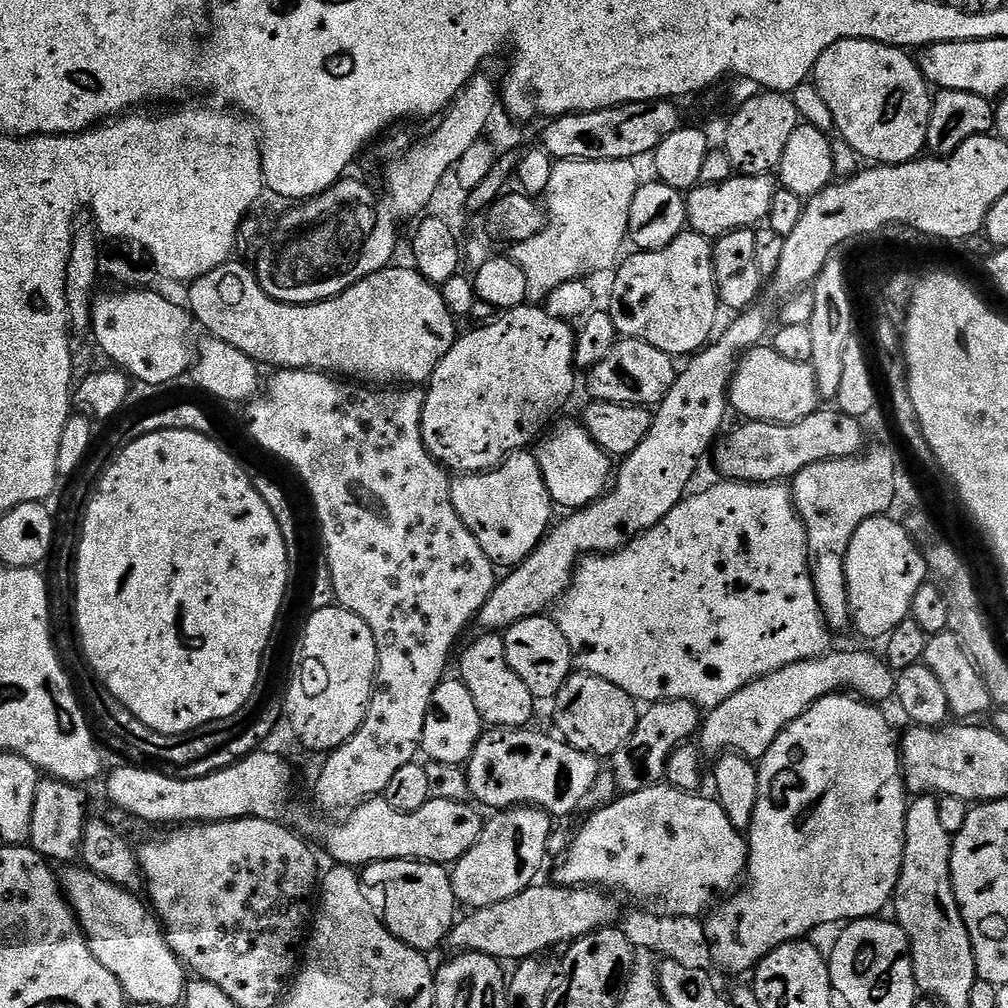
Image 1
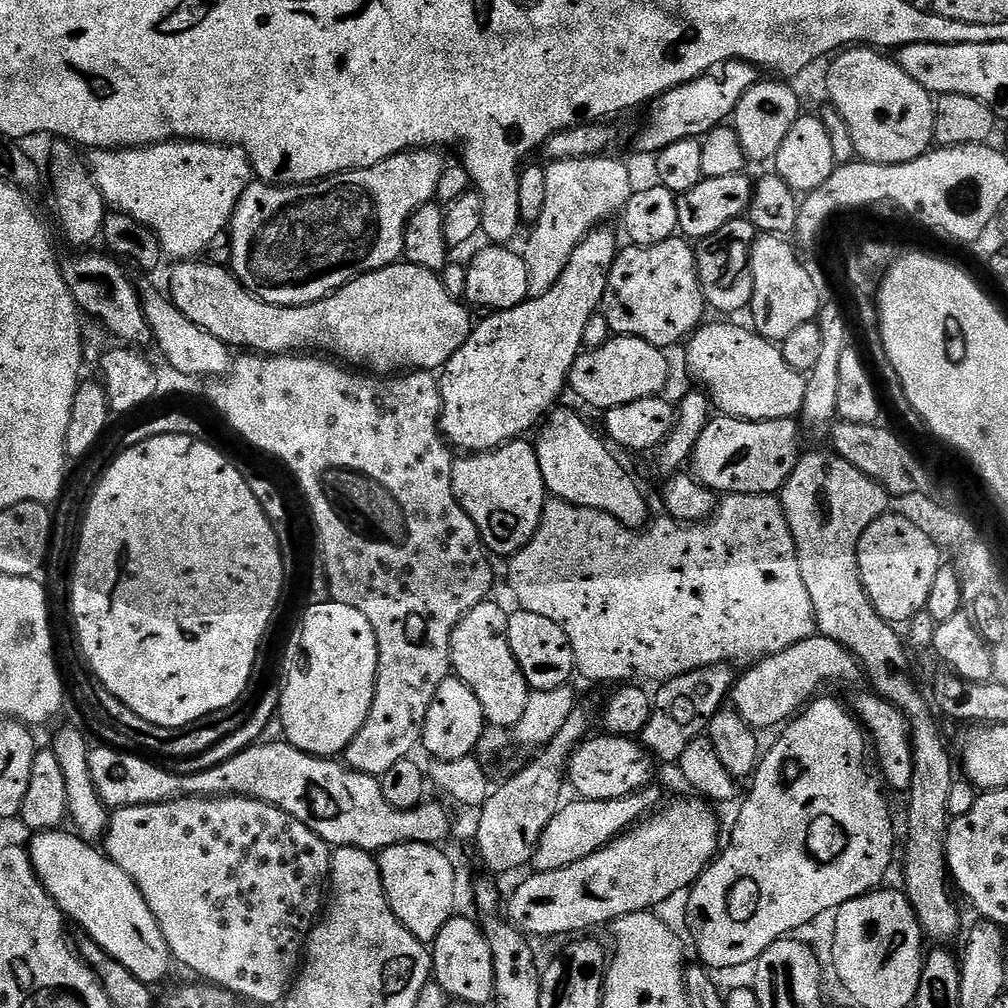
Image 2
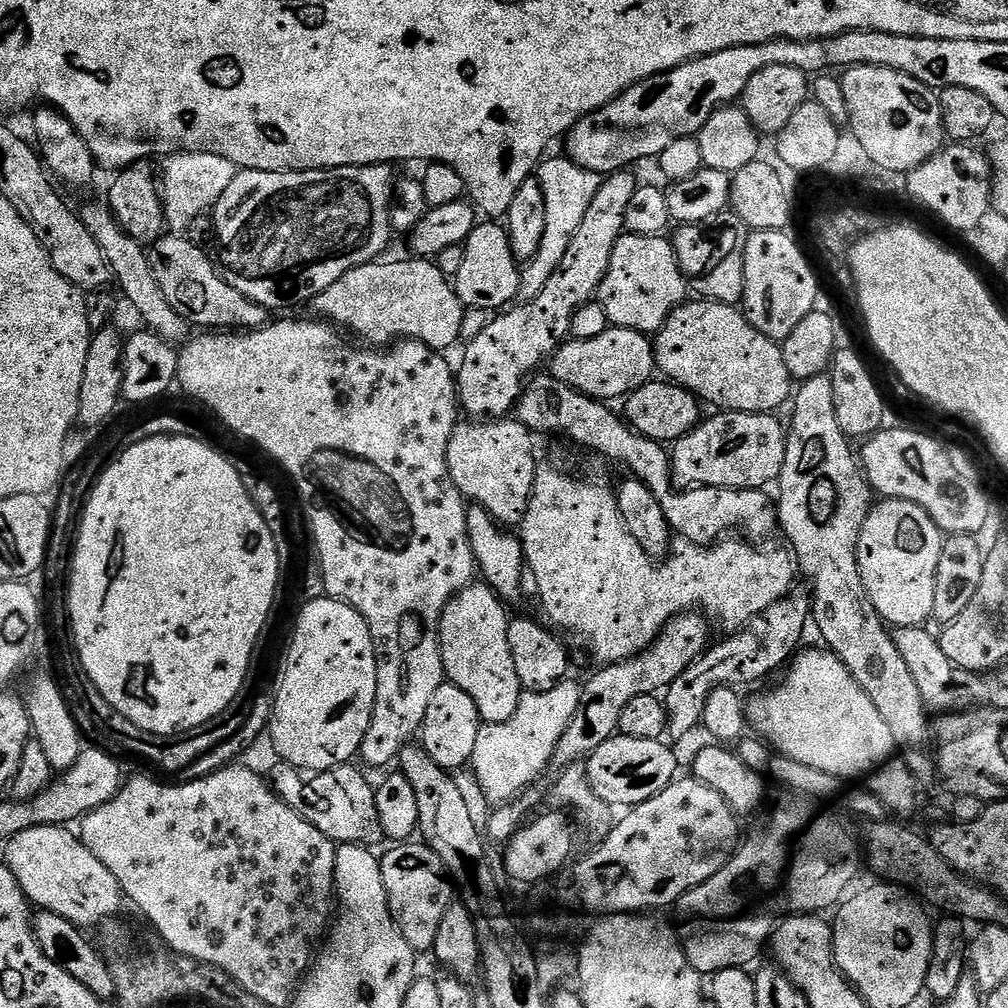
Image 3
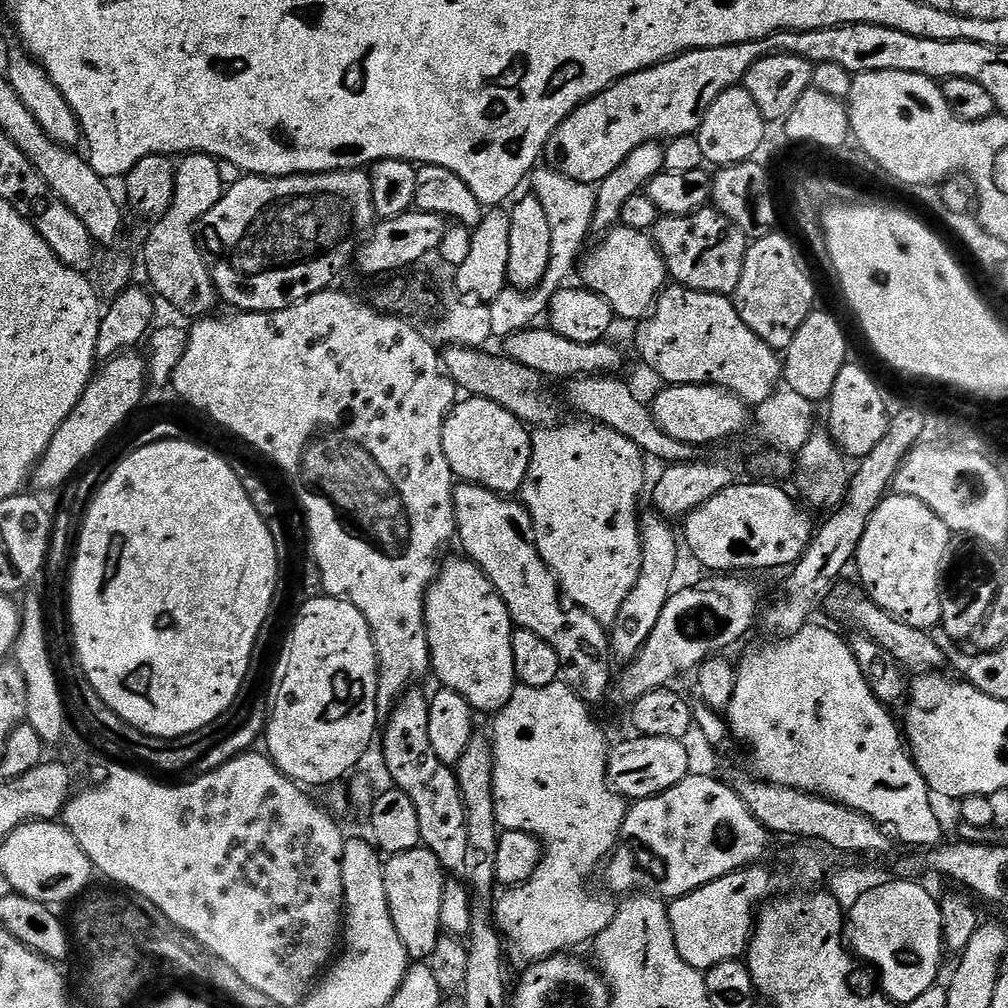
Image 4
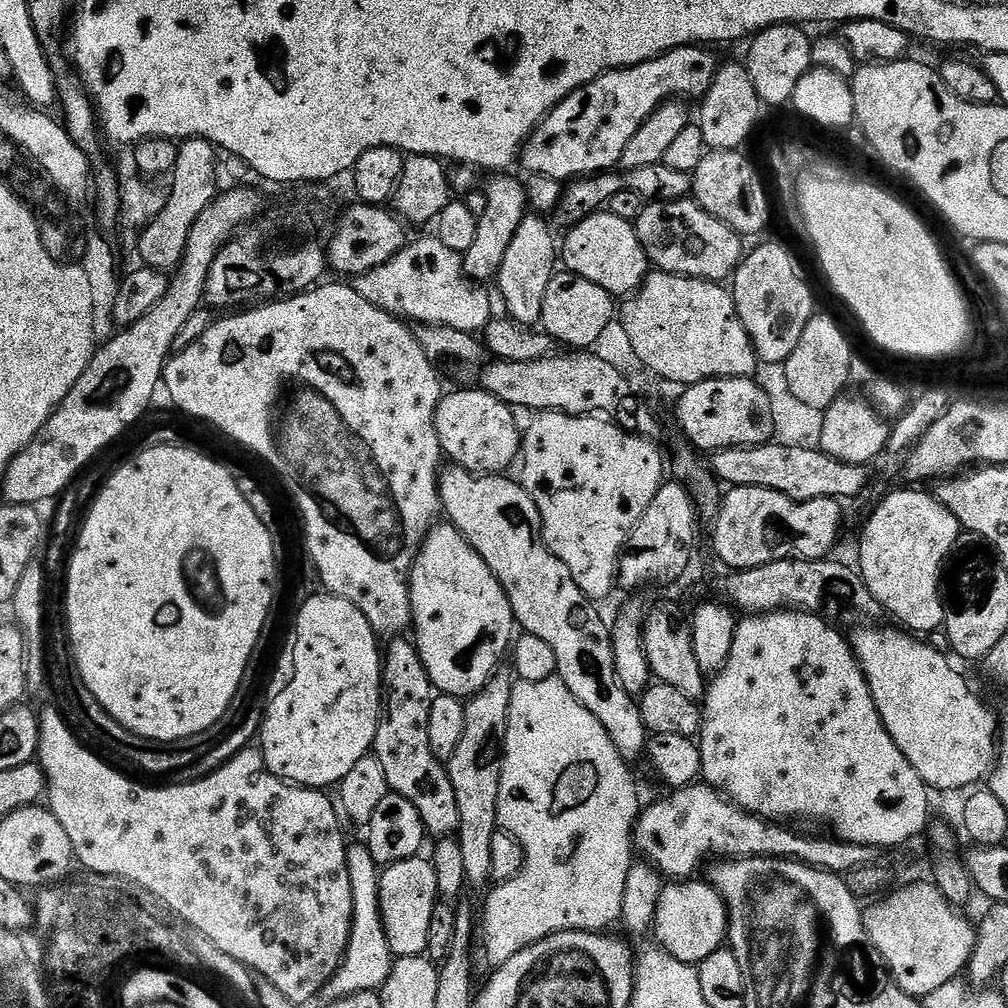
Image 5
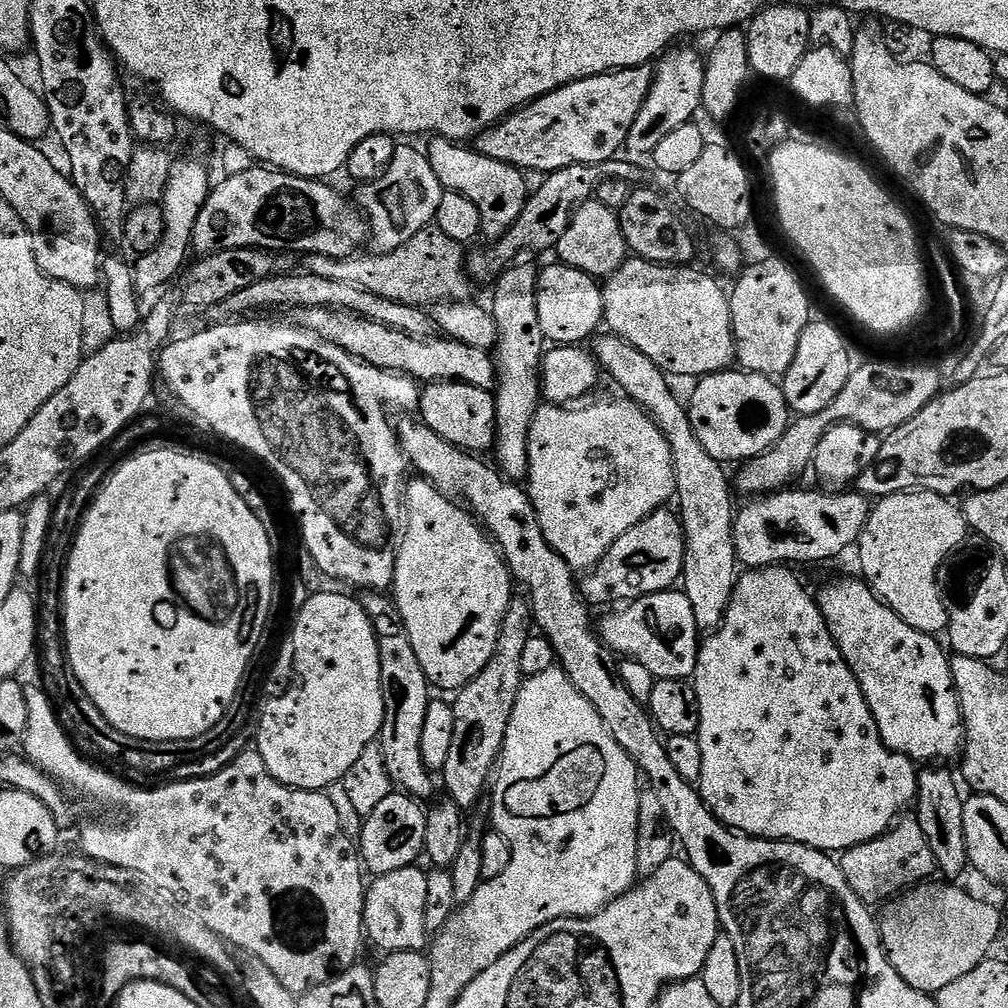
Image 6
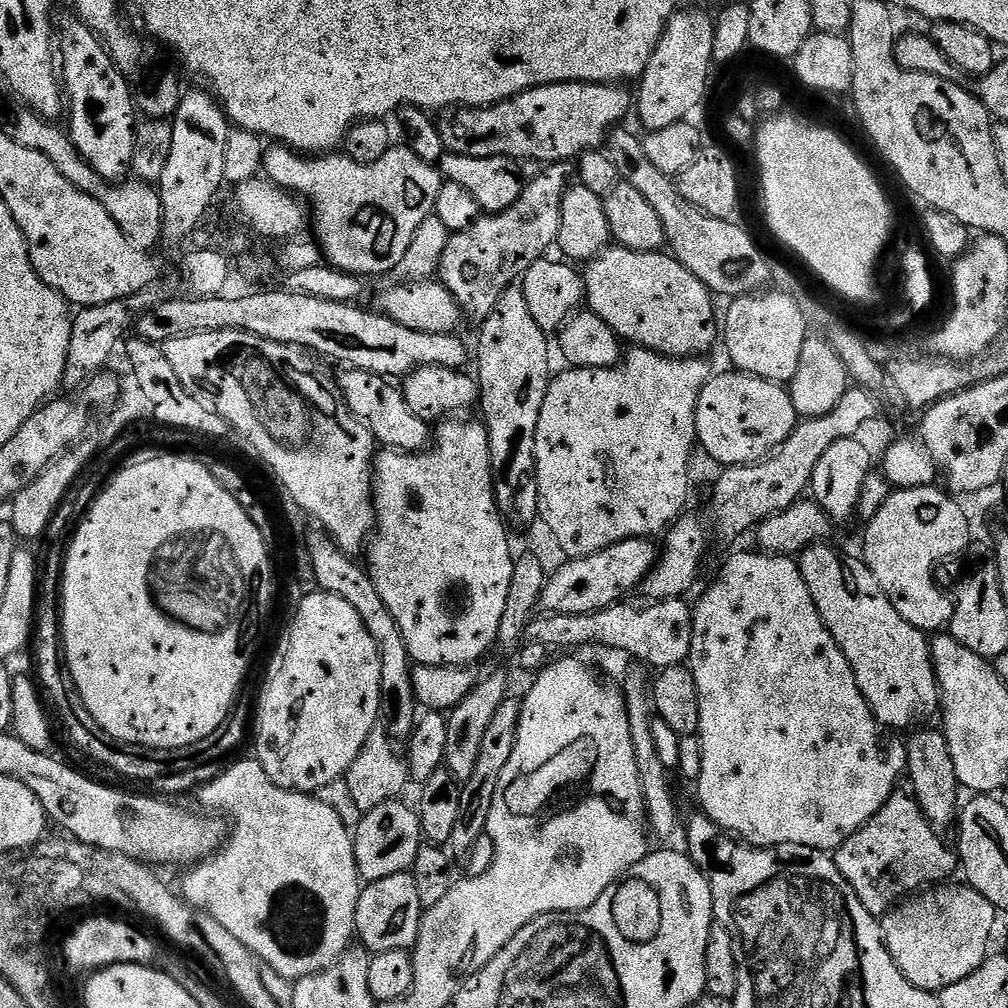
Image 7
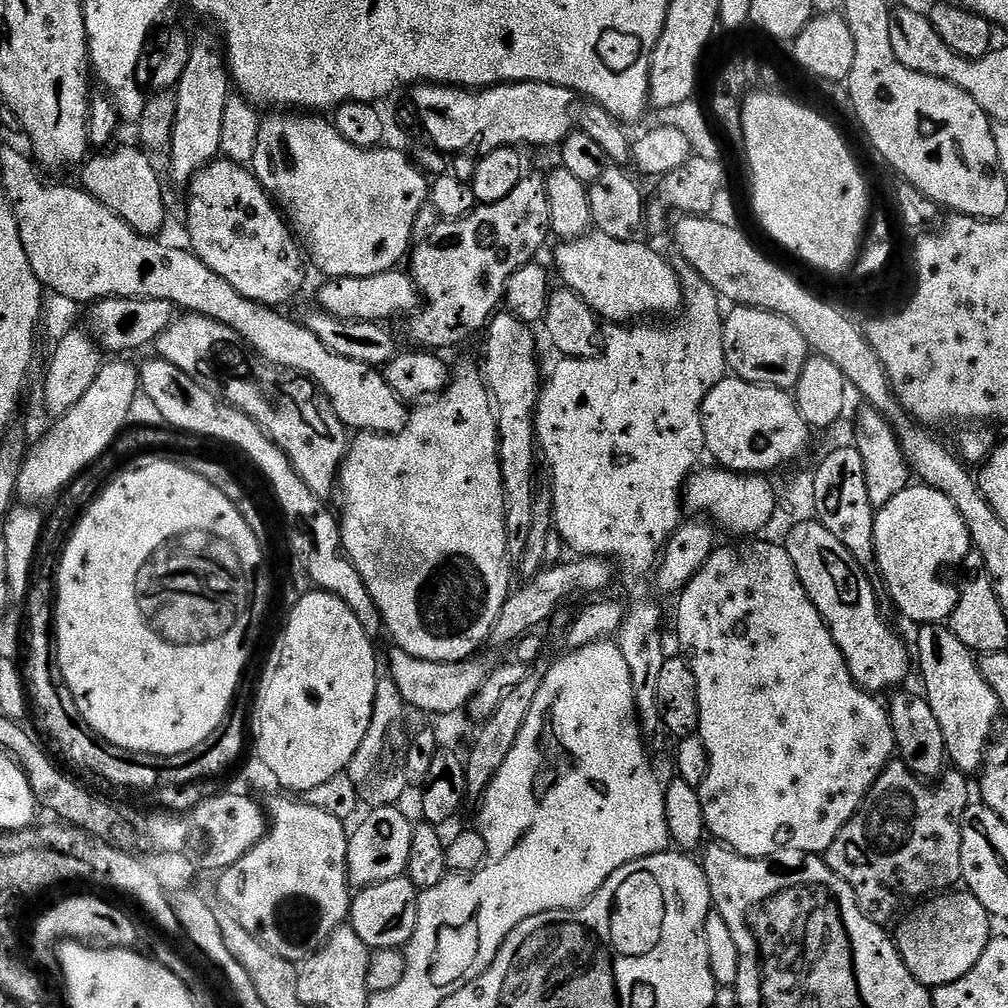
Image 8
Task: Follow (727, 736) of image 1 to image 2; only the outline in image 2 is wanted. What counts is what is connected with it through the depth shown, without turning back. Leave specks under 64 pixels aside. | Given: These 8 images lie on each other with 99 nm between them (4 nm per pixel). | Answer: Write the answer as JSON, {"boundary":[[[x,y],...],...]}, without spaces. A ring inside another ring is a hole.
{"boundary":[[[823,634],[811,636],[773,656],[765,656],[745,672],[748,673],[741,680],[739,677],[735,681],[730,704],[753,730],[791,721],[805,705],[821,695],[820,688],[827,684],[856,684],[862,680],[856,657]]]}

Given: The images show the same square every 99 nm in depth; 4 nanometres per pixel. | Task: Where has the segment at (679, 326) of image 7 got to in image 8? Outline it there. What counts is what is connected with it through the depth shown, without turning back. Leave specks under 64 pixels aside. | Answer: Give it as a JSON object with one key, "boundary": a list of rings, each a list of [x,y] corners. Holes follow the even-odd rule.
{"boundary":[[[589,230],[582,236],[575,236],[572,240],[557,243],[556,268],[560,271],[563,287],[586,302],[601,321],[607,322],[636,322],[641,318],[652,318],[655,312],[681,311],[684,302],[684,285],[681,273],[675,272],[654,249],[648,244],[639,244],[639,239],[619,240],[610,238],[610,234],[602,234]]]}

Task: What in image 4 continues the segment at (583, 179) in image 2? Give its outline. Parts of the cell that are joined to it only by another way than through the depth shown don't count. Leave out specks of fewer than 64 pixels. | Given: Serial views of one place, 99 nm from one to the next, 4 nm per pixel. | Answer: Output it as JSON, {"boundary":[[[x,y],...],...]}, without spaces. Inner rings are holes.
{"boundary":[[[537,166],[530,173],[531,195],[542,202],[542,211],[550,221],[550,266],[546,266],[546,274],[537,288],[514,288],[506,286],[498,298],[494,298],[488,304],[490,310],[490,323],[493,337],[503,338],[510,334],[516,334],[526,328],[533,327],[536,320],[548,311],[548,303],[554,298],[554,294],[573,279],[578,268],[578,261],[582,256],[580,247],[584,244],[588,232],[593,231],[592,219],[596,209],[596,190],[593,185],[583,184],[566,174],[562,174],[556,168]]]}

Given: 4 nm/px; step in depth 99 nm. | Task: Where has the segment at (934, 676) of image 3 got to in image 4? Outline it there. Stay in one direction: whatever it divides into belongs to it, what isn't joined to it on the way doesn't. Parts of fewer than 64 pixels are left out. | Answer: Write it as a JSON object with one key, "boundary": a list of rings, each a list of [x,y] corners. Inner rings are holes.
{"boundary":[[[837,583],[822,600],[822,608],[825,608],[834,619],[849,624],[850,627],[856,628],[852,630],[878,642],[878,646],[885,648],[899,662],[901,669],[913,668],[911,671],[919,674],[925,670],[940,670],[945,667],[944,655],[930,640],[927,630],[918,626],[906,626],[906,622],[894,618],[889,612],[882,610],[882,606],[875,604],[863,587],[855,583],[854,585],[844,583]]]}

